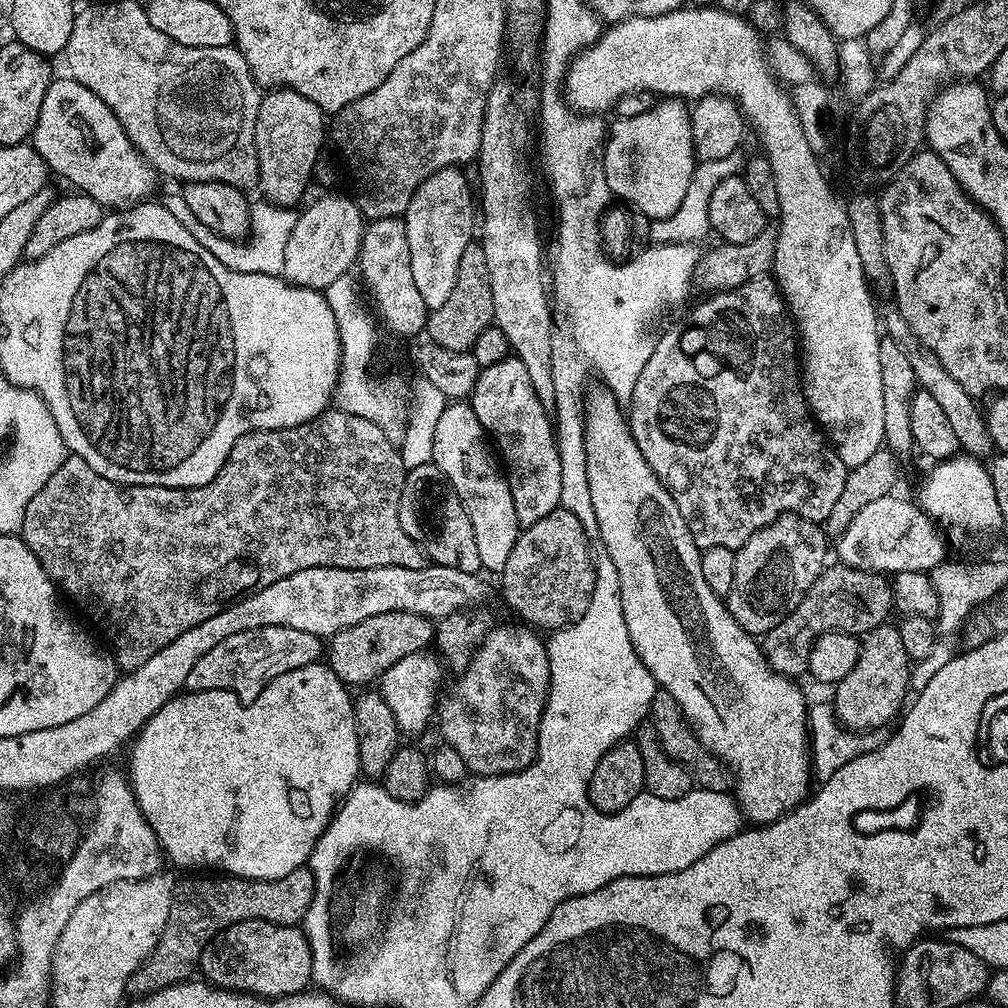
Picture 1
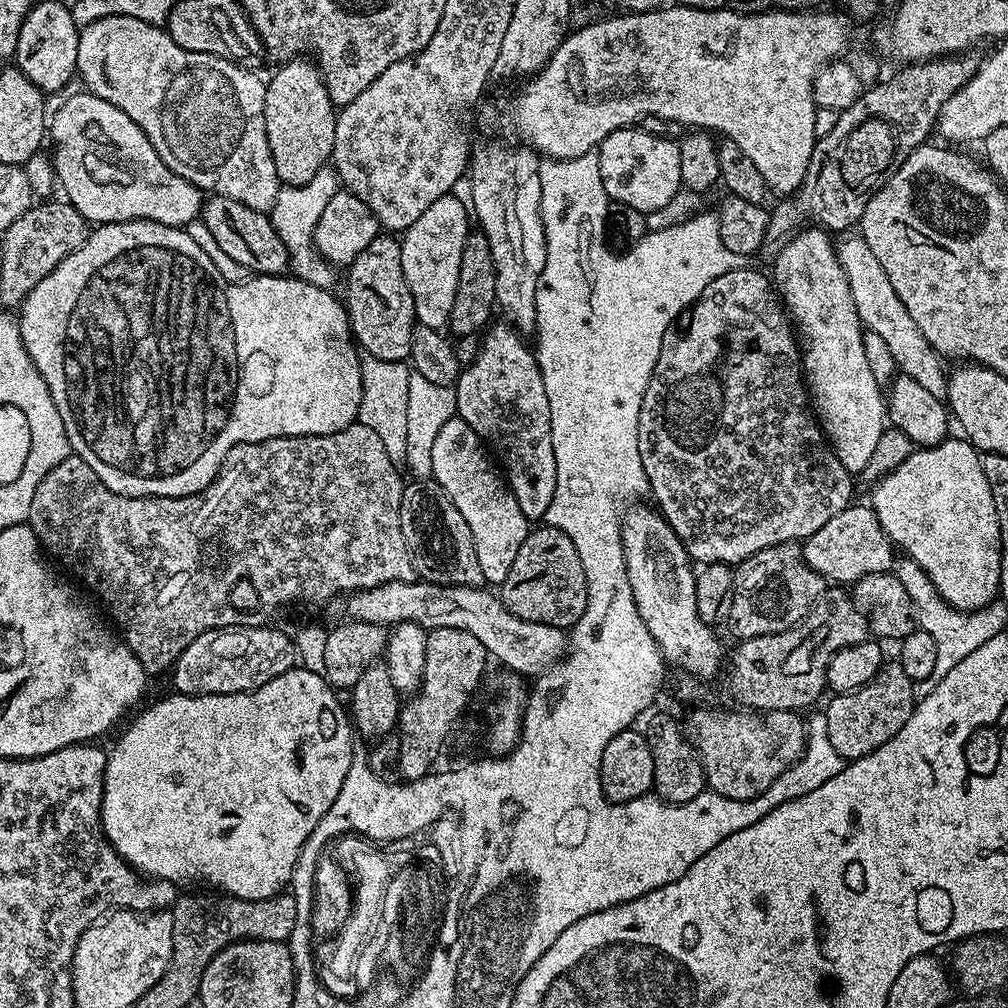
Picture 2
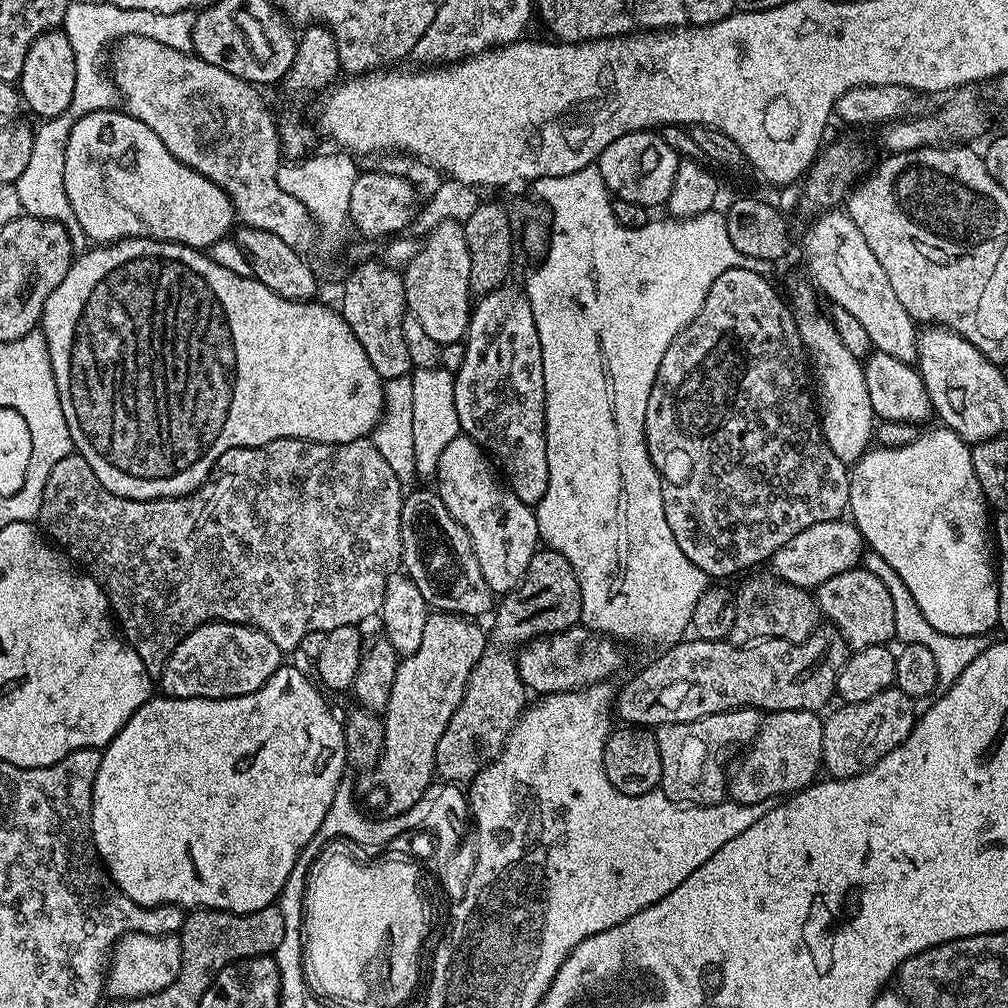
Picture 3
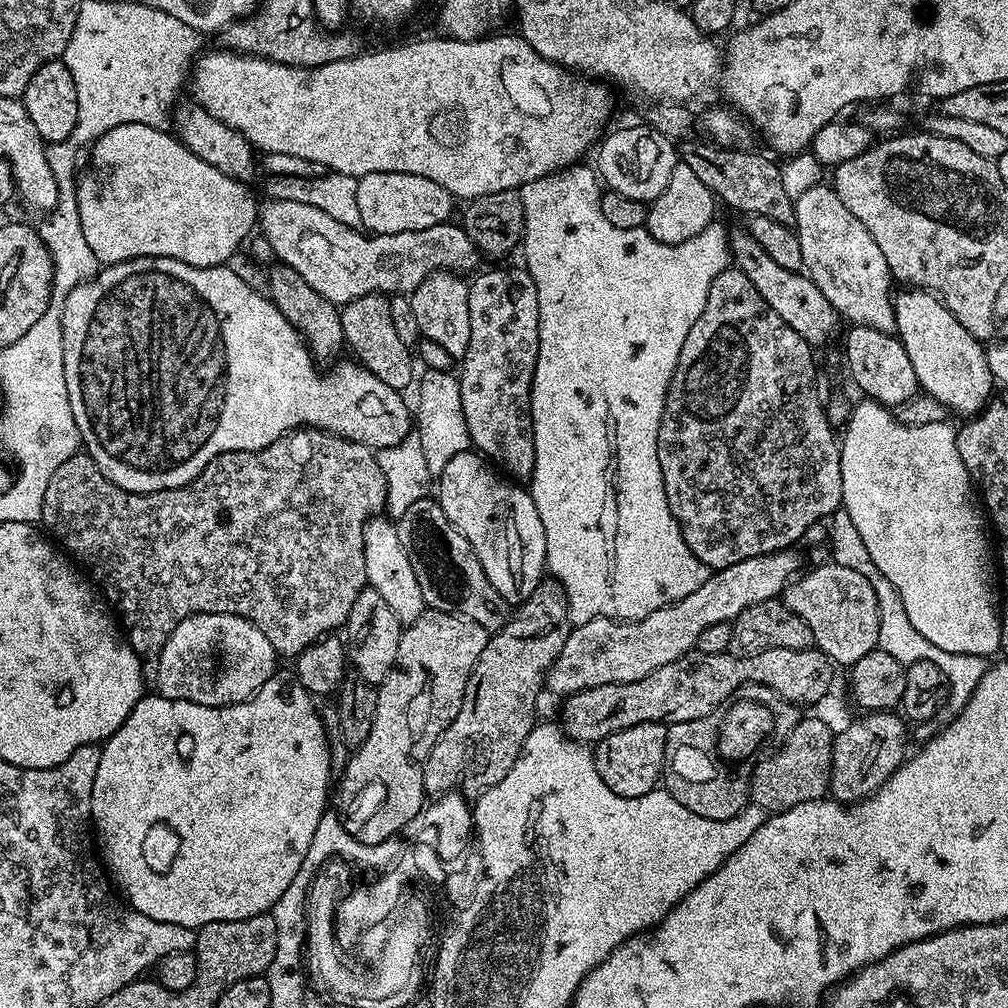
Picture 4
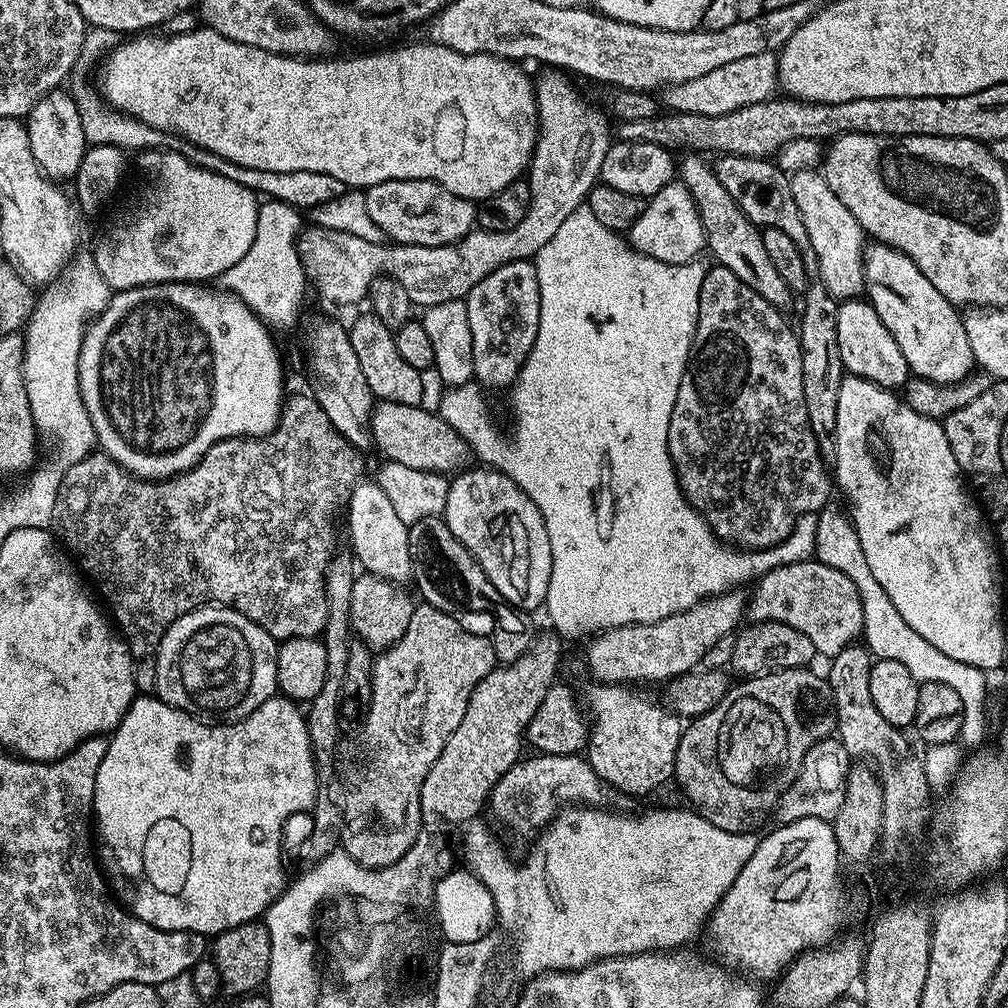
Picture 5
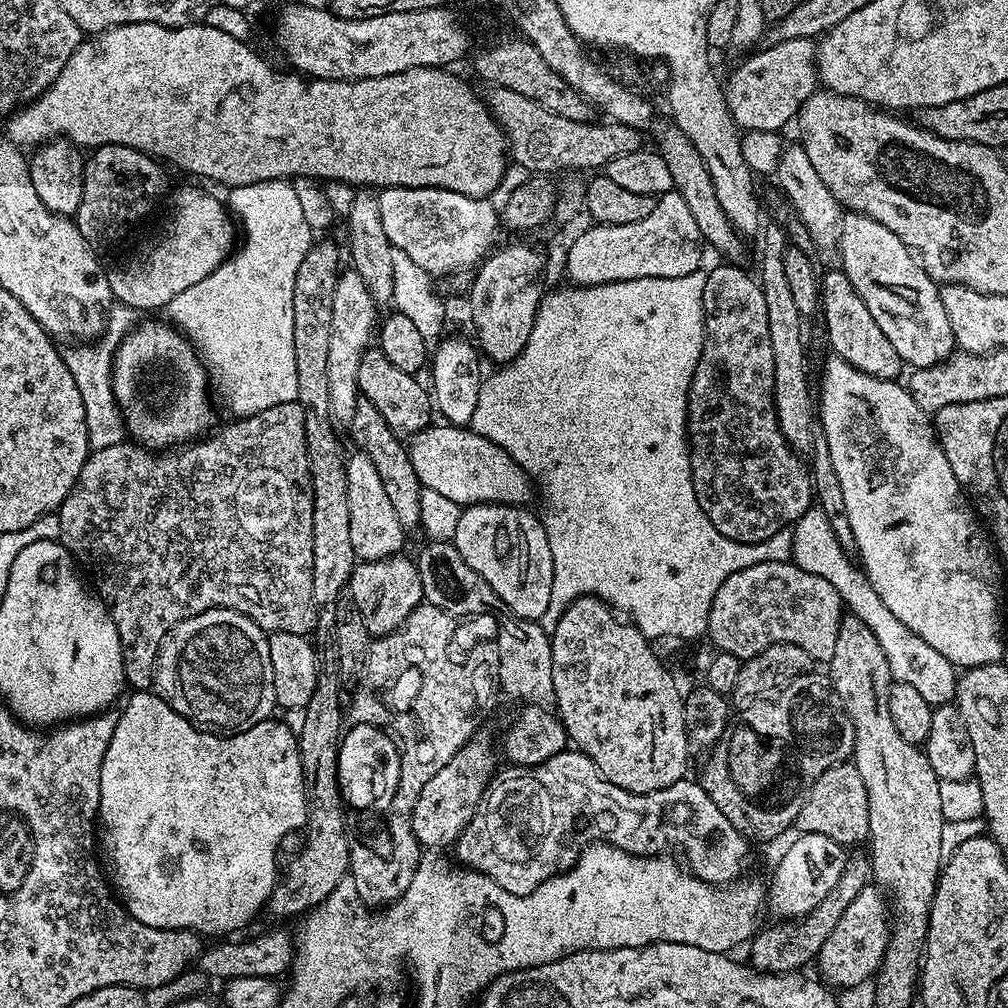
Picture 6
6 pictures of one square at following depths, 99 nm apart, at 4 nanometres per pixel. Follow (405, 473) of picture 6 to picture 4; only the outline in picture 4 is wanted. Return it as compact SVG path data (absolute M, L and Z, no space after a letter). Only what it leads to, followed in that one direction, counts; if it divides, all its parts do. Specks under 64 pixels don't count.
M277 263L275 267L276 269L268 272L267 295L292 327L300 331L317 365L324 366L330 363L339 354L340 347L343 349L346 344L340 321L340 308L322 298L322 294L318 294L314 286L306 283L306 278L302 278L302 274L298 274L288 265Z

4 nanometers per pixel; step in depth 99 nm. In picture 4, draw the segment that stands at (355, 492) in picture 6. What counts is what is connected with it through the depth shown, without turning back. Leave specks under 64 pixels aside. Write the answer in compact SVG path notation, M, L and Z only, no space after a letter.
M383 515L372 517L364 528L364 553L366 554L367 587L376 588L382 599L394 610L394 618L400 620L401 625L413 624L426 611L422 598L422 586L418 586L418 578L414 578L414 566L410 566L410 558L406 558L406 550L402 550L402 542L398 538L398 530L391 519Z

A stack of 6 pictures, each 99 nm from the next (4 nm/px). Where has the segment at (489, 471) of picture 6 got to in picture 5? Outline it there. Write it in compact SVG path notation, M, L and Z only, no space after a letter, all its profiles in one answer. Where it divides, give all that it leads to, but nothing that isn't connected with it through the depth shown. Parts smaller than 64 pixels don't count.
M377 403L372 409L372 442L377 449L380 447L385 461L393 460L402 466L410 466L410 470L456 474L469 463L467 460L470 460L468 443L448 423L441 420L435 411L427 412L424 406Z

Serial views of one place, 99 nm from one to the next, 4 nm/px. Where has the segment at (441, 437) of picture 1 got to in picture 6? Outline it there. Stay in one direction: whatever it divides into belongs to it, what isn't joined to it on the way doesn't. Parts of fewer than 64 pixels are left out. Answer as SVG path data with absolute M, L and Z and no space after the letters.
M515 504L467 505L458 518L454 543L458 554L466 558L466 566L490 582L513 617L539 622L550 606L554 562L541 517L528 510Z

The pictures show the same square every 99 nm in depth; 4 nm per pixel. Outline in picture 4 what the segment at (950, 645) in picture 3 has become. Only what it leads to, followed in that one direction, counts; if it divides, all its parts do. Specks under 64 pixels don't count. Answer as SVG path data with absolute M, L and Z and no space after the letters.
M843 510L837 511L831 517L830 544L831 540L831 559L842 566L850 566L850 570L858 570L858 574L862 574L862 578L866 578L870 582L870 586L874 586L874 594L878 594L878 614L880 615L878 647L886 650L886 654L898 658L898 662L902 662L906 666L922 663L938 666L938 670L946 681L947 691L950 693L950 704L952 700L953 709L963 708L964 703L970 698L970 694L978 686L978 682L988 671L989 661L985 657L974 654L950 654L946 650L938 650L938 646L934 646L934 642L926 642L926 638L922 638L922 634L918 634L918 630L914 630L914 626L910 626L910 618L906 618L906 606L902 606L902 598L898 598L898 590L894 590L894 586L890 586L890 581L886 579L886 574L882 574L878 570L878 566L874 566L870 553L866 551L866 545L858 535L858 530L854 530L854 522L850 522L847 512Z

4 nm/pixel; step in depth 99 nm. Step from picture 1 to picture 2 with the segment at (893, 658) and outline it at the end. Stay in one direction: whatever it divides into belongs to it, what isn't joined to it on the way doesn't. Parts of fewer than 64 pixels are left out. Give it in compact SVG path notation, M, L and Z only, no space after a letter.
M887 661L883 668L866 686L856 692L833 695L824 708L827 718L828 737L838 754L847 761L857 760L873 752L883 742L902 730L915 708L914 682L902 670L899 661Z

